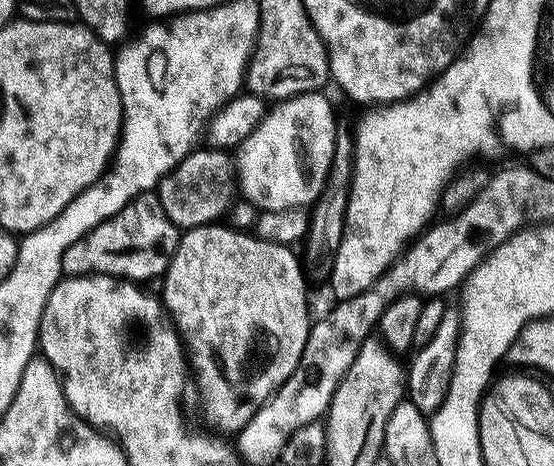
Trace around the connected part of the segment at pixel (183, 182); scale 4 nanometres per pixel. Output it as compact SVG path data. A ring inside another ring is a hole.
M209 147L195 148L187 157L182 160L172 172L167 173L158 183L156 195L173 225L179 230L185 231L194 229L197 225L208 225L219 220L218 217L227 212L236 201L236 174L234 162L229 152Z

